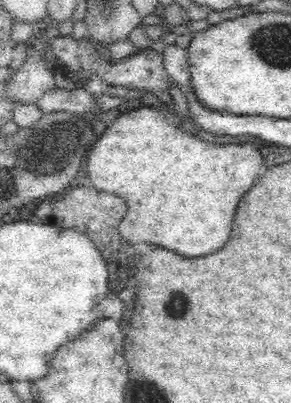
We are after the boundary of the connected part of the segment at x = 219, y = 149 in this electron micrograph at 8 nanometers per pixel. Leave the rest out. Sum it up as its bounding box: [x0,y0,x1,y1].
[88,108,263,258]

